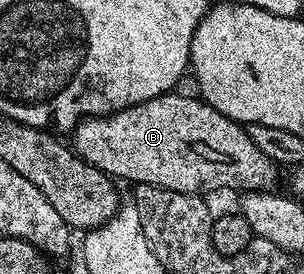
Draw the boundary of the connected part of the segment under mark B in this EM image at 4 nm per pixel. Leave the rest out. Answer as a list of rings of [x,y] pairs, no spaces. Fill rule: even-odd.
[[[181,91],[164,93],[138,105],[121,109],[107,117],[86,117],[71,130],[71,148],[88,165],[94,165],[108,177],[133,181],[134,186],[154,185],[167,191],[210,195],[220,189],[240,191],[269,191],[277,181],[278,166],[251,143],[246,126],[227,119],[200,96],[184,97]]]

